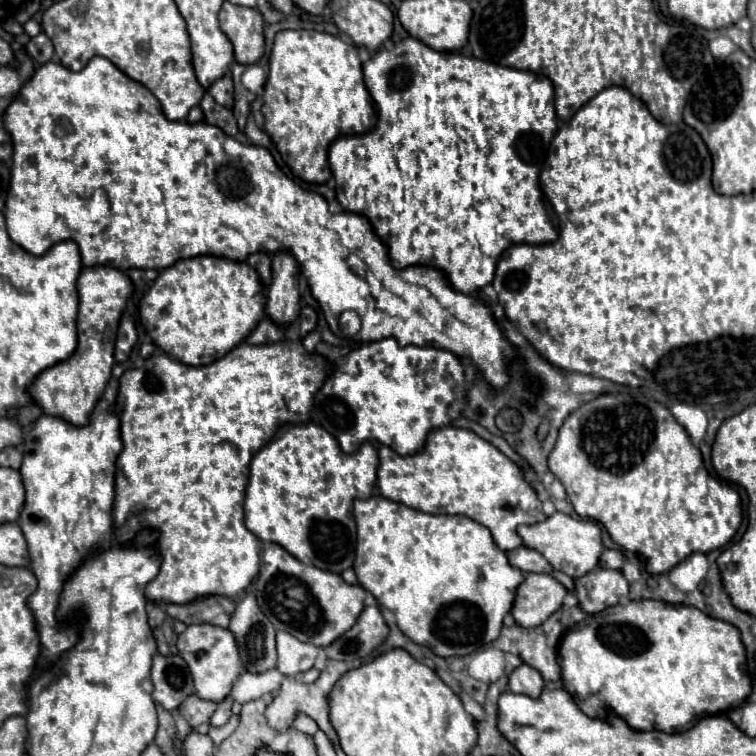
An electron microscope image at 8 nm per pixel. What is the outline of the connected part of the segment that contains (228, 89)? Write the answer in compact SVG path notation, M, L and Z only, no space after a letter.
M225 74L225 76L219 78L219 80L215 80L215 82L207 88L207 92L215 98L217 104L221 104L221 106L225 106L225 108L233 108L233 80L231 80L229 74Z

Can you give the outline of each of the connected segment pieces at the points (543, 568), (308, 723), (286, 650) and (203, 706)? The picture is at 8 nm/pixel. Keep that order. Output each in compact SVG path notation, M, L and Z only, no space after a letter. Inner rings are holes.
M525 546L509 550L507 558L509 558L509 564L519 568L521 572L545 572L545 574L549 574L553 570L551 564L539 552L525 548Z
M295 714L295 718L293 718L293 728L301 730L301 732L305 732L305 734L315 734L317 724L315 724L309 716L305 716L305 714Z
M279 630L277 632L277 654L279 654L277 670L285 676L295 676L299 672L313 668L319 648L311 644L303 644L295 636Z
M189 696L181 706L179 706L179 714L187 720L187 724L191 728L197 728L199 724L205 724L211 714L215 712L215 702L207 702L207 700L201 700L197 696Z

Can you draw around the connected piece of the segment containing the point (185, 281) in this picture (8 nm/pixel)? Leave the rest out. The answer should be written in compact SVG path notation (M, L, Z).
M195 256L179 260L173 266L159 272L149 292L141 298L139 318L153 344L167 352L171 358L187 366L205 366L223 358L229 350L241 344L247 334L257 326L263 316L265 294L257 272L247 262L233 262L217 256Z

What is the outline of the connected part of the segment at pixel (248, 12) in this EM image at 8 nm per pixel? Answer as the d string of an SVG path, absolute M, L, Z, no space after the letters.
M223 2L223 8L219 12L219 26L233 44L235 60L239 64L251 66L263 56L265 22L257 10Z

